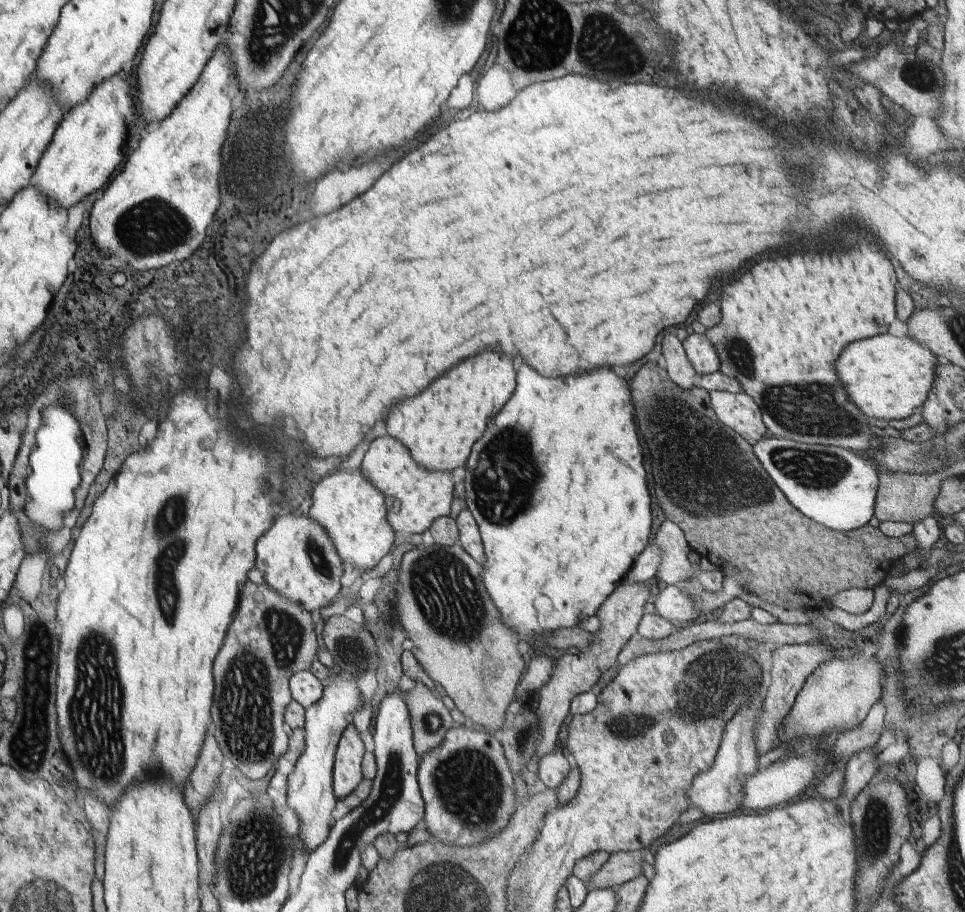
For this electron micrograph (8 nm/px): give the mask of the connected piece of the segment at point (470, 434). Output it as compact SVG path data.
M484 352L476 358L468 358L460 362L454 370L446 372L440 380L432 382L428 390L420 396L404 400L402 404L394 406L388 422L385 422L388 434L399 440L408 448L412 458L421 467L429 471L450 471L460 466L466 466L473 444L480 440L494 417L504 408L513 397L517 385L517 374L514 372L512 360L498 352Z

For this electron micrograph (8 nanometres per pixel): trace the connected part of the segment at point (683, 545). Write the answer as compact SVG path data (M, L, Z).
M666 520L661 524L653 542L661 548L661 551L664 550L663 559L656 574L659 582L665 586L680 586L696 578L693 564L688 559L692 548L682 530L674 522Z

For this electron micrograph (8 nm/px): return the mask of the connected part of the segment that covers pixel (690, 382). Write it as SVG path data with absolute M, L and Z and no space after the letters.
M664 335L661 362L671 380L680 388L691 389L697 385L698 374L687 357L683 342L676 335Z

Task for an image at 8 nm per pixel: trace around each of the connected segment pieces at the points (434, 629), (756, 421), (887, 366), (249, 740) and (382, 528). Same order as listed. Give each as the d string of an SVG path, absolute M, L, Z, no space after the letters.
M433 544L427 547L416 546L404 553L404 558L400 562L400 572L398 572L398 594L396 594L396 604L394 604L394 612L398 616L398 622L402 626L405 634L407 633L407 638L410 640L415 647L413 655L416 660L423 666L426 674L434 681L436 684L440 684L446 694L452 698L454 704L462 714L468 718L469 723L476 722L480 726L491 730L490 734L498 735L505 727L506 723L504 720L504 714L506 714L506 708L510 706L510 702L516 699L515 690L519 680L521 679L522 672L524 672L524 667L526 662L522 659L520 652L518 651L518 641L519 636L512 630L509 629L501 619L500 612L496 610L496 606L492 604L482 580L480 580L480 572L482 572L482 566L476 564L468 553L462 548L461 544L446 546Z
M712 391L709 395L719 421L744 436L752 446L768 434L760 408L748 393Z
M884 333L847 344L839 358L835 360L834 366L848 398L860 409L860 412L871 419L880 418L889 421L908 418L918 406L924 404L938 363L935 354L928 348L922 348L918 341L908 336L901 338Z
M248 580L241 587L238 606L227 630L228 638L223 640L214 659L216 690L212 704L212 722L216 732L212 730L212 733L225 758L250 780L264 778L270 770L274 770L274 766L278 766L280 756L288 750L289 737L284 731L284 713L293 699L289 682L294 673L310 668L318 652L318 638L310 615L302 605L289 601L271 589L268 583L255 585Z
M359 469L350 474L337 470L330 476L322 477L318 483L312 484L311 492L313 501L308 516L327 531L345 567L348 569L360 568L365 572L365 570L374 568L388 552L392 552L390 548L396 544L396 533L387 521L384 495L362 476Z

